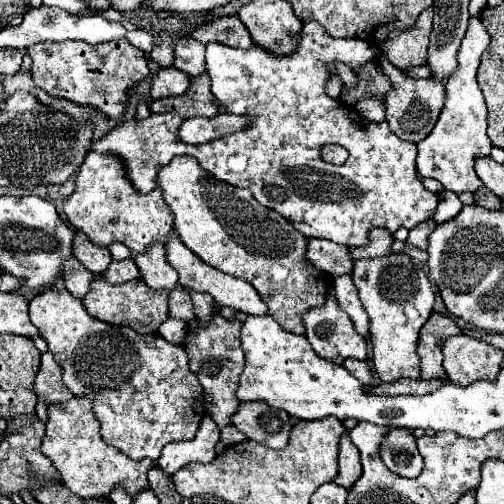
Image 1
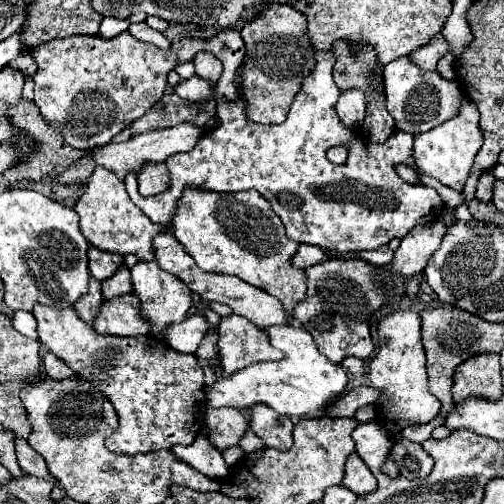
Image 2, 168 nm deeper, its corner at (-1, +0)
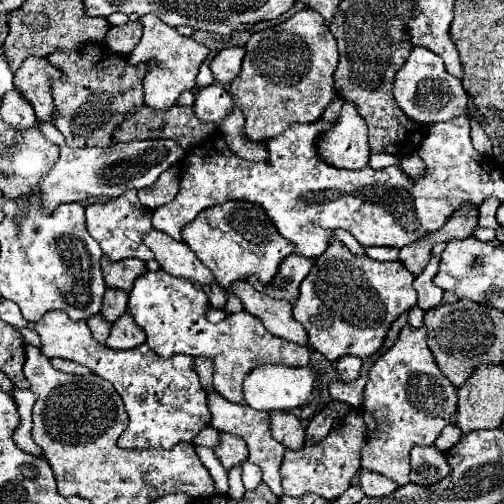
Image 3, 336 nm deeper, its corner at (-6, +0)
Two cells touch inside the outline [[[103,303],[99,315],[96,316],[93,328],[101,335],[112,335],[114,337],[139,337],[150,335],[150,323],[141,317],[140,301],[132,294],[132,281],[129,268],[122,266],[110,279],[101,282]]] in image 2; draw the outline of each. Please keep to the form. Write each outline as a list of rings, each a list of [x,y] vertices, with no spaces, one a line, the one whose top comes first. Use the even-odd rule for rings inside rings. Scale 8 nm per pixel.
[[[122,266],[110,279],[104,279],[101,282],[101,291],[103,300],[105,301],[110,301],[114,297],[132,293],[132,281],[129,268]]]
[[[132,293],[104,300],[93,328],[101,335],[114,337],[150,335],[150,323],[141,317],[140,301]]]

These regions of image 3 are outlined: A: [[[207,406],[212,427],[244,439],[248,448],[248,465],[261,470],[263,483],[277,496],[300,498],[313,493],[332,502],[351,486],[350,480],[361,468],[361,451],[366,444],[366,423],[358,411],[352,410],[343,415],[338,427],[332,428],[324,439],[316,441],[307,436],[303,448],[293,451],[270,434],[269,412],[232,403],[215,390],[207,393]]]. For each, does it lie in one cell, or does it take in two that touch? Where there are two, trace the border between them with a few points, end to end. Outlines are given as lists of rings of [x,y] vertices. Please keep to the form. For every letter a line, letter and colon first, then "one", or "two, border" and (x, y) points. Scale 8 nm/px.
A: two, border (286, 448), (279, 465), (282, 494)

